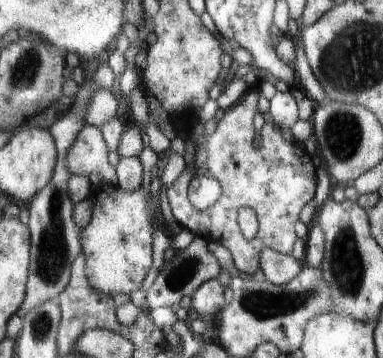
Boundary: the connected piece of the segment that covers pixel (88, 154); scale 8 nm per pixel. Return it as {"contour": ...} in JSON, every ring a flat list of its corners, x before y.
{"contour":[[86,125,68,158,74,175,89,177,90,174,99,173,104,178,111,176,113,167,110,165,110,150,98,126]]}

